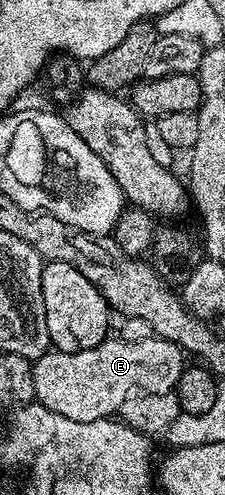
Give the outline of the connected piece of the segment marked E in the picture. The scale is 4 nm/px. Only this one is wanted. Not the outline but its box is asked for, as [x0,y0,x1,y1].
[33,336,185,422]

